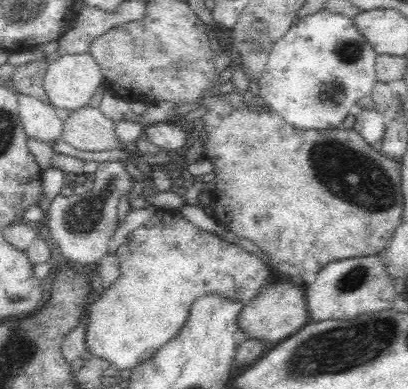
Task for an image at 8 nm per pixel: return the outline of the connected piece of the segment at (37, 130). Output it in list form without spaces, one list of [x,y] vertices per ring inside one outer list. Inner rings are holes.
[[[19,94],[17,104],[19,120],[23,124],[27,138],[35,138],[49,146],[61,140],[63,122],[57,118],[57,112],[51,104],[45,104],[29,94]]]

